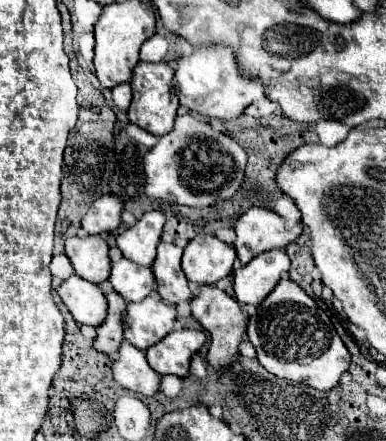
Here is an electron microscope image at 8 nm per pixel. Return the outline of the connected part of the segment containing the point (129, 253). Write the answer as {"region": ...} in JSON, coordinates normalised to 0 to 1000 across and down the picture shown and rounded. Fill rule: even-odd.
{"region":[[[394,476],[373,485],[352,503],[352,512],[326,517],[301,540],[301,553],[332,590],[358,594],[363,603],[394,603],[404,585],[404,558],[420,535],[420,517],[425,517],[425,485]]]}

